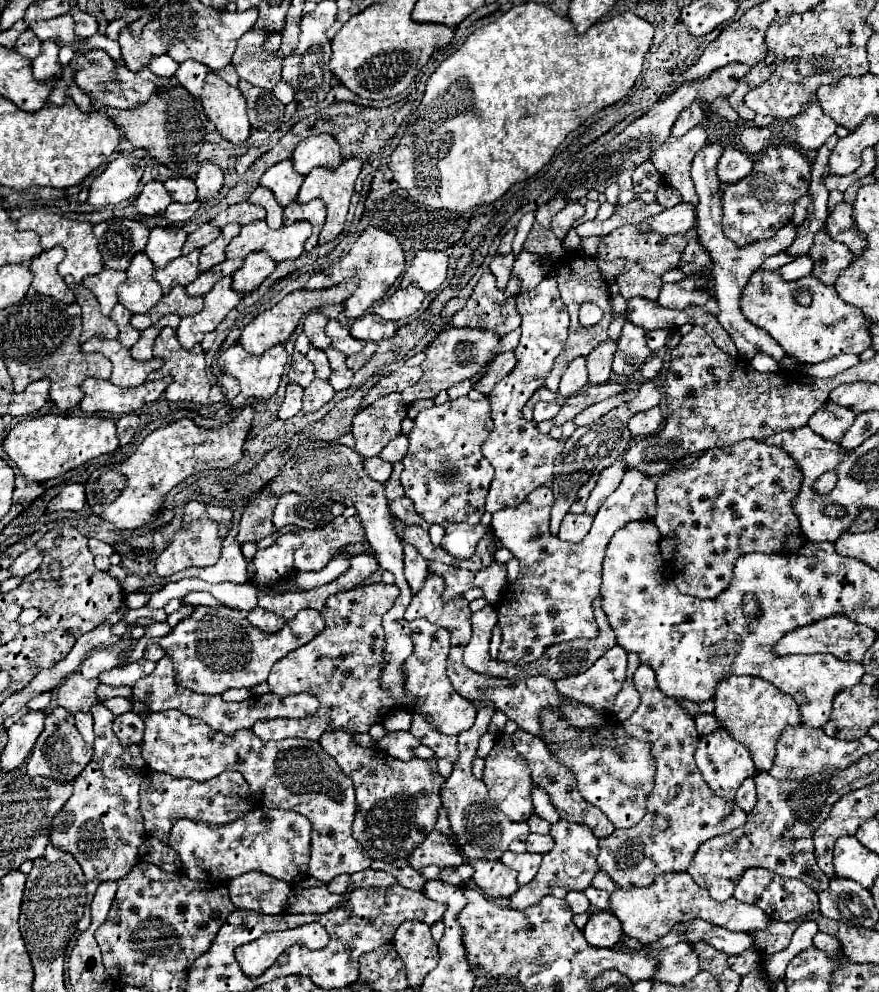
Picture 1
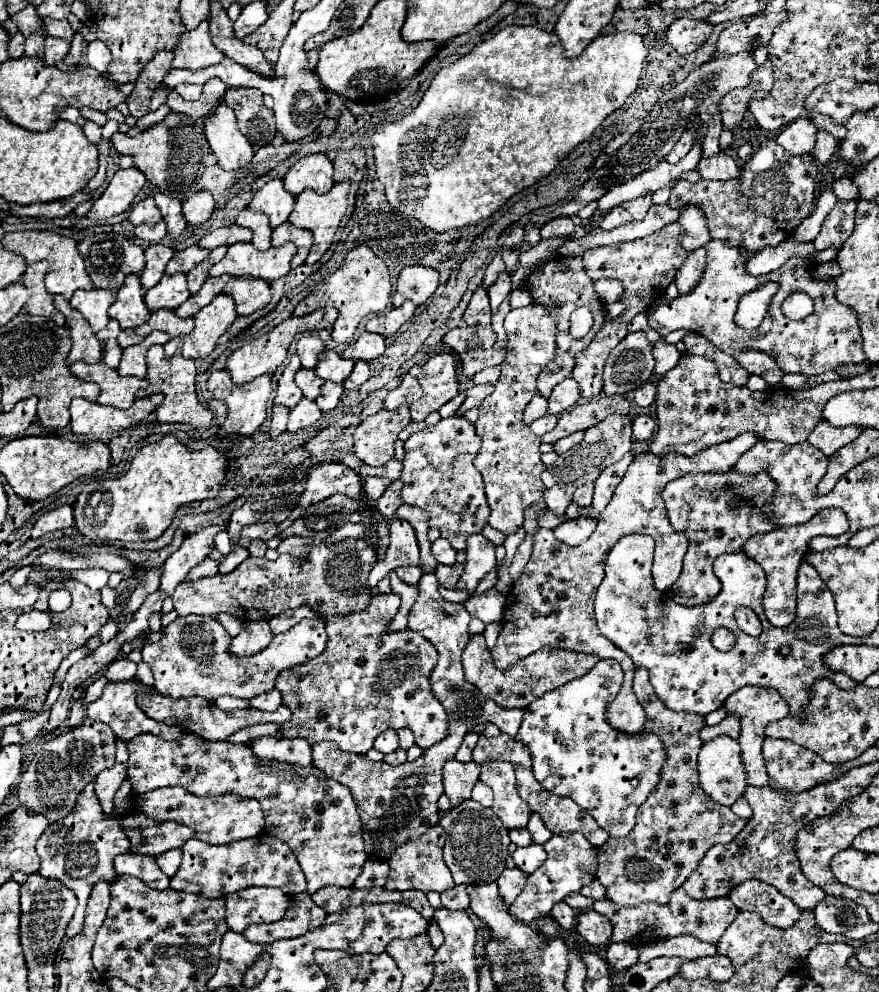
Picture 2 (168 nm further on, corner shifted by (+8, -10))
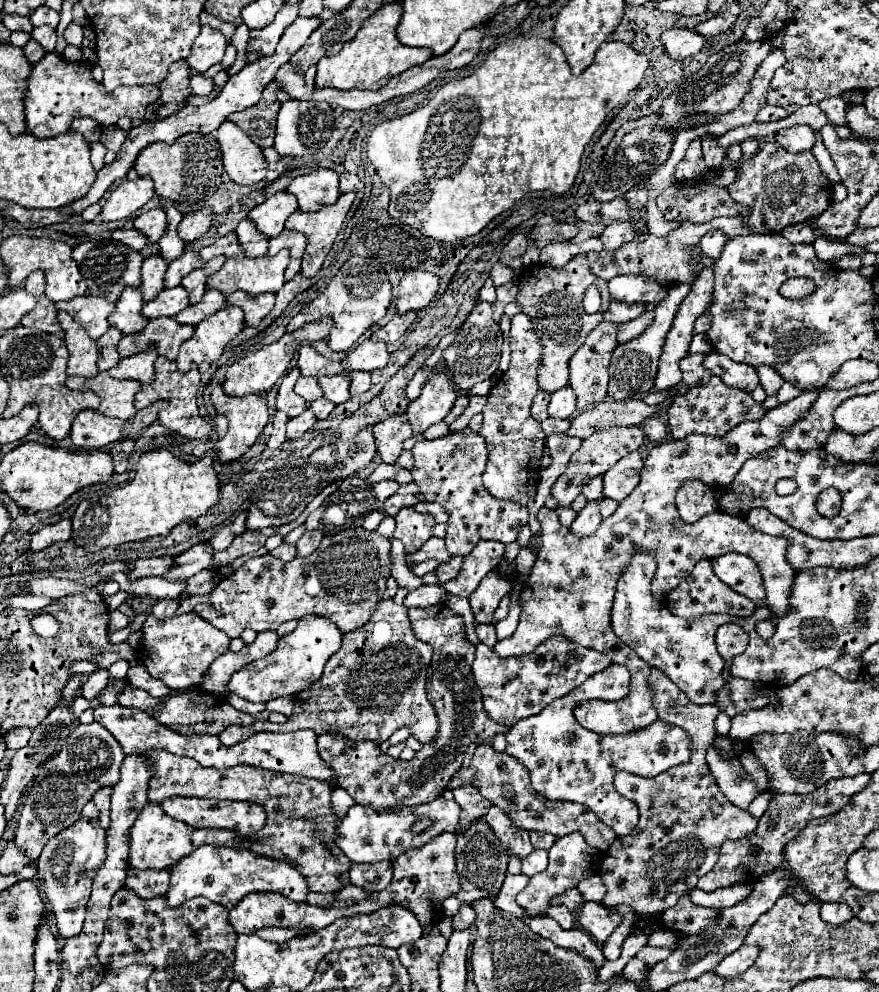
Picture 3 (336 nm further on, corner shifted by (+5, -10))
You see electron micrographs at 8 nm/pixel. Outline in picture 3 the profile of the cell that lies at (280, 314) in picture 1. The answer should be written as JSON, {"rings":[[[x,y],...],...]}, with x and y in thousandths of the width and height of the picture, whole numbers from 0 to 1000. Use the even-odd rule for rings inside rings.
{"rings":[[[366,321],[364,325],[355,325],[355,327],[348,327],[346,331],[337,333],[337,335],[328,335],[323,337],[319,343],[291,353],[291,355],[284,355],[280,357],[278,361],[268,363],[264,369],[259,369],[257,373],[257,383],[253,387],[255,395],[262,397],[262,399],[280,399],[280,397],[296,397],[296,395],[305,395],[314,383],[328,373],[328,367],[337,355],[337,349],[346,347],[346,345],[353,345],[353,343],[371,343],[373,341],[373,335],[378,333],[378,321]]]}

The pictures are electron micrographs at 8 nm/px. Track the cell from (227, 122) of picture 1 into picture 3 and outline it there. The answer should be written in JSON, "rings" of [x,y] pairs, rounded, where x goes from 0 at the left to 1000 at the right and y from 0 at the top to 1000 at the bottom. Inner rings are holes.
{"rings":[[[257,121],[248,131],[248,145],[253,151],[255,171],[268,185],[291,185],[303,179],[305,163],[298,157],[298,151],[271,129],[266,123]]]}

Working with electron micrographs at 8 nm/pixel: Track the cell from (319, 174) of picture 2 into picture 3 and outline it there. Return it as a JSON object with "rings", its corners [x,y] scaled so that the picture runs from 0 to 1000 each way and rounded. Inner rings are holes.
{"rings":[[[359,169],[346,177],[337,177],[325,190],[339,200],[339,208],[346,214],[362,212],[366,206],[380,206],[387,198],[385,175],[375,169]]]}

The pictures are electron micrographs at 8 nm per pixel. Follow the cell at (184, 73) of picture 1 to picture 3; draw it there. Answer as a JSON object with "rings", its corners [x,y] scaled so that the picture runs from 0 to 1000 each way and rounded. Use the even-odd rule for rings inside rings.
{"rings":[[[218,77],[216,79],[216,91],[223,97],[237,97],[241,93],[241,81],[239,79],[230,79],[230,77]]]}

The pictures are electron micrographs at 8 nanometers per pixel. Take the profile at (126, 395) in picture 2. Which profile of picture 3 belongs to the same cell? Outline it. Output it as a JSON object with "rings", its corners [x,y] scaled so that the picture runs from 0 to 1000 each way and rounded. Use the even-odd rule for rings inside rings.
{"rings":[[[114,375],[107,381],[77,379],[75,389],[80,393],[100,391],[100,393],[109,395],[116,403],[111,415],[116,415],[118,419],[148,423],[155,417],[152,399],[159,393],[159,387],[155,387],[155,383],[132,383],[132,381],[123,379],[123,375]]]}

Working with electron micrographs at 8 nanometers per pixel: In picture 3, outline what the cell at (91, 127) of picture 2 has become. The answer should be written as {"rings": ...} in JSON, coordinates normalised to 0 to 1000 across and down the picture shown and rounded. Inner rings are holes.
{"rings":[[[107,143],[105,145],[105,165],[109,171],[118,167],[118,155],[121,155],[121,147],[116,143]]]}

